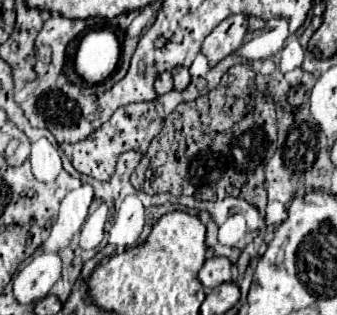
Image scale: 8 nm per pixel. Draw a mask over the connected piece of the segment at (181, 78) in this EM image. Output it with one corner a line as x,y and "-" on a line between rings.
178,65
178,67
172,71
172,75
174,75
174,87
176,87
178,91
182,91
182,89
186,89
186,87
190,85
190,73
188,73
186,67

